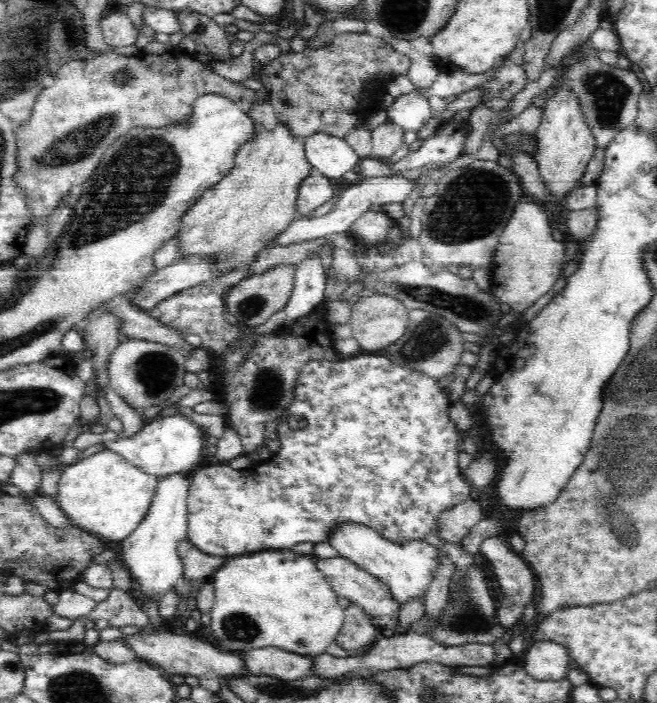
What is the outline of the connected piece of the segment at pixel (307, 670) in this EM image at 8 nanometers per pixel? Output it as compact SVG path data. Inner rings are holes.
M274 646L243 651L241 659L253 675L274 675L282 680L311 676L313 657L300 656Z

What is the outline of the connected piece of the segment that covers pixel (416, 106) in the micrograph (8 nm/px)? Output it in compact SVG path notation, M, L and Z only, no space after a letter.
M414 92L395 98L393 104L386 108L389 120L405 131L418 132L431 117L432 109L428 99L422 93Z

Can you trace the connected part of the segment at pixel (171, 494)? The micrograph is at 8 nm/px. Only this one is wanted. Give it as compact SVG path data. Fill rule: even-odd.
M182 471L161 477L146 516L121 542L122 561L120 562L130 571L130 575L136 581L134 598L140 605L146 598L153 598L160 593L164 596L168 591L174 590L174 586L184 579L184 567L177 553L177 544L182 540L187 540L190 484L191 478L188 478L188 474L182 474Z

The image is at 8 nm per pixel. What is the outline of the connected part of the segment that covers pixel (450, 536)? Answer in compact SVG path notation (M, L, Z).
M470 498L464 506L450 507L443 510L437 518L437 534L442 542L458 542L482 520L482 508L478 501Z

